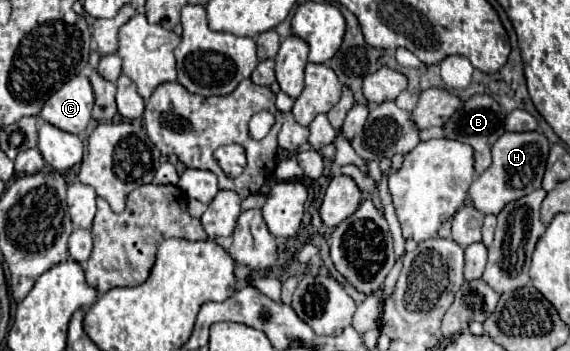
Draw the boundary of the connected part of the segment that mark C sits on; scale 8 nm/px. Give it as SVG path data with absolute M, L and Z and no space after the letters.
M75 76L63 84L43 106L41 120L69 134L83 134L93 108L93 90L85 76Z

